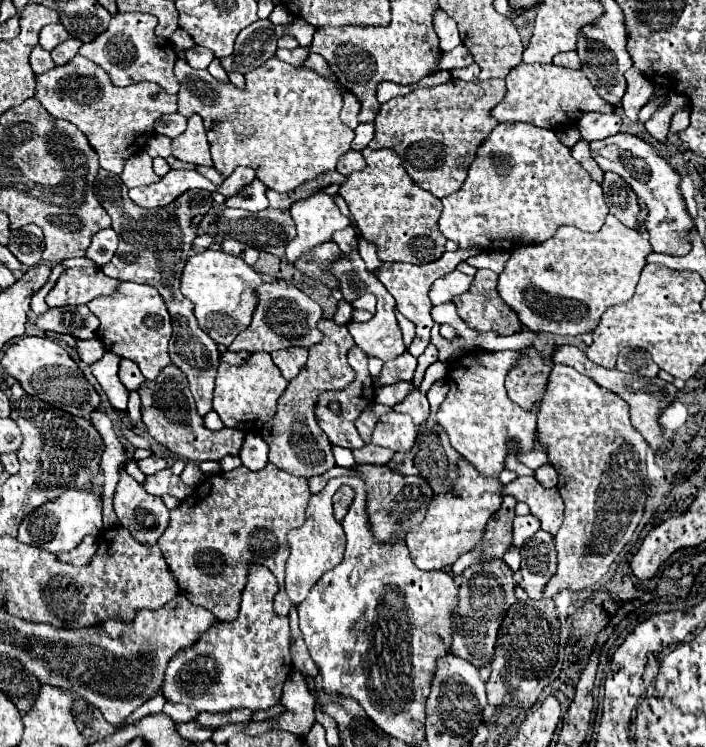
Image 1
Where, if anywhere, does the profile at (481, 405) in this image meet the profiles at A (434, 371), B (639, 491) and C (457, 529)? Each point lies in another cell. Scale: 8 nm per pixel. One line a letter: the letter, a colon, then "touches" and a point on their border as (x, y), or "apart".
A: touches (447, 371)
B: touches (536, 426)
C: touches (477, 472)

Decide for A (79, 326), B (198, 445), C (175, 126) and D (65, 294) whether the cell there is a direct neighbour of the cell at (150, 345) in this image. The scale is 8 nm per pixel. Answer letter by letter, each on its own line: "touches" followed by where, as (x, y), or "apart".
A: touches (97, 319)
B: touches (159, 372)
C: apart
D: touches (105, 295)

